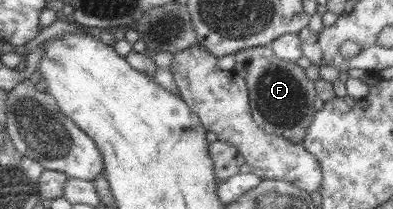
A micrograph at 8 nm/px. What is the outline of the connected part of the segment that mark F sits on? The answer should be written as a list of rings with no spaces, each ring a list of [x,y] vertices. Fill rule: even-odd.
[[[269,45],[240,49],[233,54],[233,57],[235,60],[233,72],[245,78],[246,81],[248,104],[255,125],[266,133],[300,144],[316,112],[313,108],[316,97],[314,81],[307,79],[304,69],[297,66],[295,62],[278,58]]]

